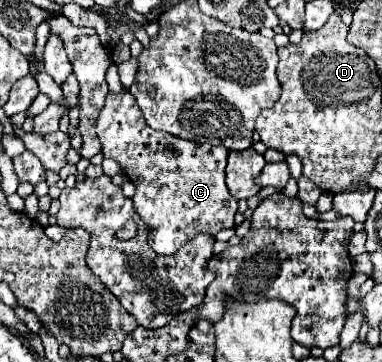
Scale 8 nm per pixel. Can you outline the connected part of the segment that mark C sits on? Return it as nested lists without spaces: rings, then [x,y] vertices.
[[[129,90],[109,92],[105,106],[97,118],[97,136],[103,144],[103,156],[113,158],[119,162],[121,170],[127,174],[131,182],[135,182],[137,192],[133,196],[135,212],[149,228],[149,246],[159,254],[175,254],[181,246],[185,246],[195,234],[209,234],[215,236],[223,228],[233,228],[233,216],[237,212],[237,200],[231,198],[227,184],[225,184],[225,166],[229,150],[219,144],[195,144],[171,134],[155,132],[147,126],[143,112],[139,110],[135,96]]]

